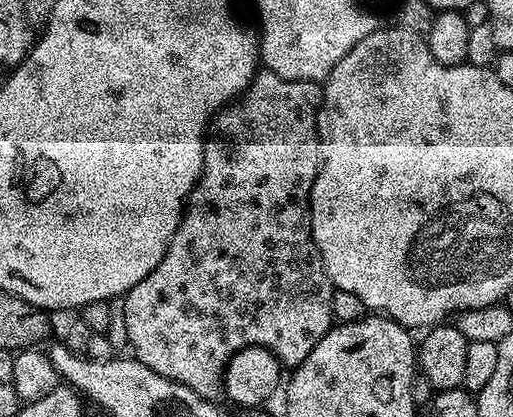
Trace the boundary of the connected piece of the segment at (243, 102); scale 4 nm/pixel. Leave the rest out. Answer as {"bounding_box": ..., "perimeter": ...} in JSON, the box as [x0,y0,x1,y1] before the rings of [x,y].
{"bounding_box":[123,70,335,401],"perimeter":[[[268,70],[258,71],[253,80],[249,84],[249,91],[240,97],[236,102],[226,104],[220,112],[217,113],[211,124],[211,135],[205,142],[205,161],[201,167],[201,177],[197,180],[197,184],[193,187],[193,192],[189,195],[189,202],[185,205],[185,217],[181,219],[175,234],[169,243],[167,254],[163,256],[159,262],[159,266],[155,266],[155,270],[151,270],[151,274],[147,274],[147,278],[143,278],[143,282],[139,282],[135,286],[131,286],[131,290],[125,293],[123,297],[123,307],[125,310],[125,321],[127,322],[127,338],[129,339],[129,348],[132,355],[139,361],[143,362],[143,366],[147,366],[151,370],[155,370],[155,374],[163,374],[163,378],[171,378],[175,382],[179,382],[183,386],[187,386],[191,390],[195,390],[195,394],[199,394],[204,400],[220,401],[223,396],[223,381],[225,378],[225,367],[229,365],[229,360],[239,350],[244,348],[270,348],[277,355],[277,359],[281,361],[286,369],[292,370],[300,366],[303,358],[307,358],[307,354],[311,354],[313,347],[328,334],[329,329],[334,327],[333,311],[331,310],[331,298],[335,291],[333,283],[327,278],[327,274],[323,270],[323,262],[321,256],[317,252],[317,247],[313,241],[311,234],[311,214],[309,213],[309,195],[311,194],[311,186],[317,177],[317,171],[321,169],[321,140],[317,137],[317,114],[321,110],[321,94],[323,88],[316,80],[288,80],[287,78],[279,78],[279,74]]]}

